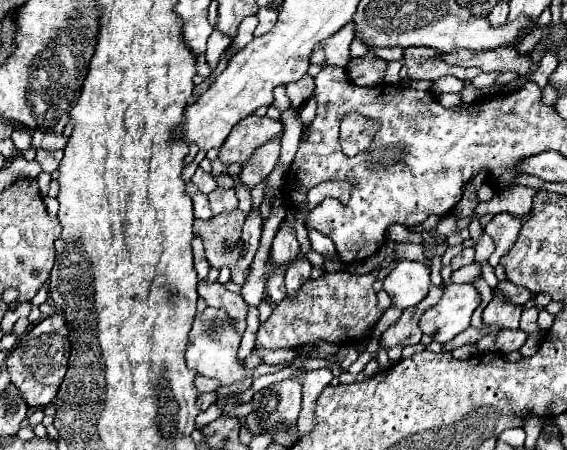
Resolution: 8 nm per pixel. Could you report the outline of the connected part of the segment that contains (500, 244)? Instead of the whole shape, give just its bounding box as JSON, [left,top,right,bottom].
[484,213,522,267]

